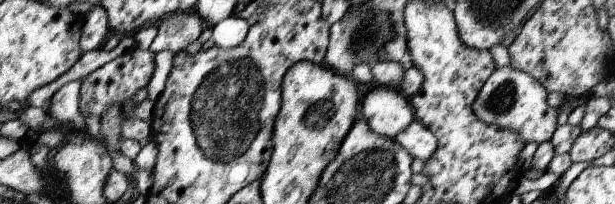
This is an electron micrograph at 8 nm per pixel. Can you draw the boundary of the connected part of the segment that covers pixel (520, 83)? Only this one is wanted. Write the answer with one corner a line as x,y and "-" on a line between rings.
510,66
496,68
472,104
473,116
478,118
479,122
486,122
488,126
516,132
524,140
524,146
532,142
540,146
544,142
550,142
558,128
559,112
548,105
548,94
546,88
538,80
531,78
530,74

